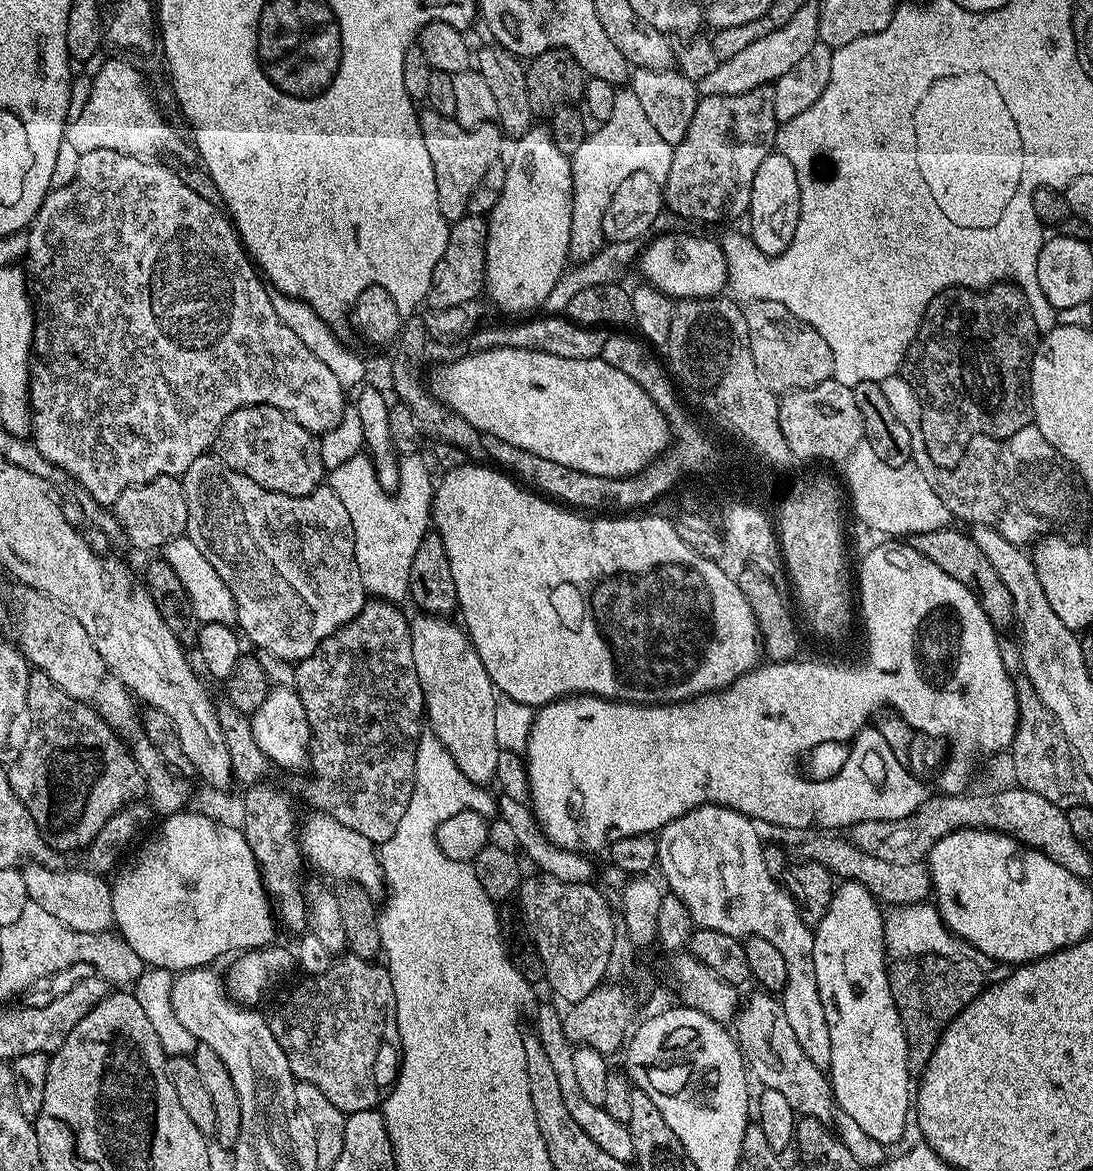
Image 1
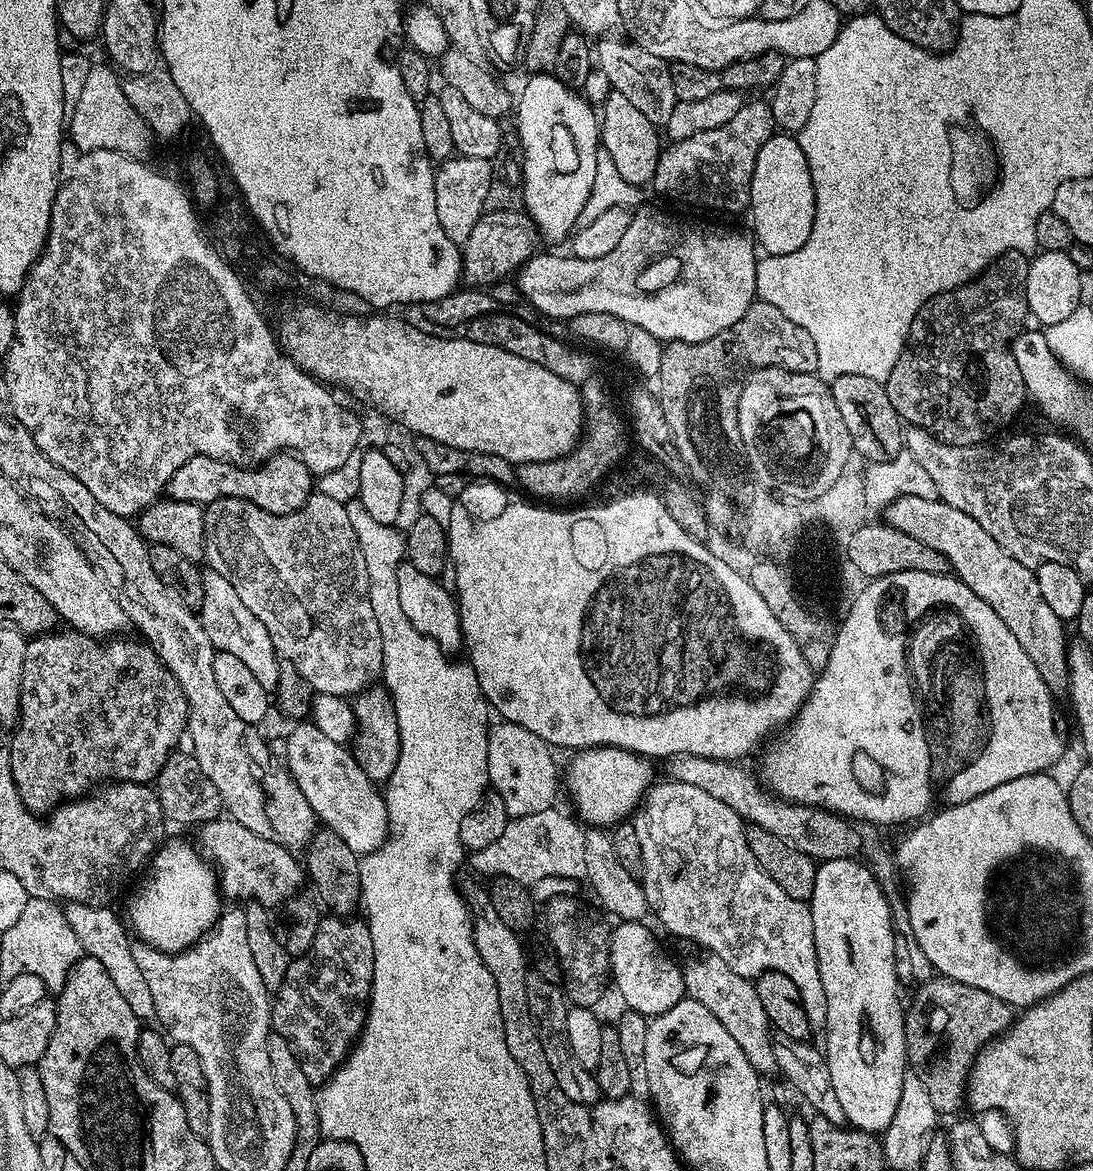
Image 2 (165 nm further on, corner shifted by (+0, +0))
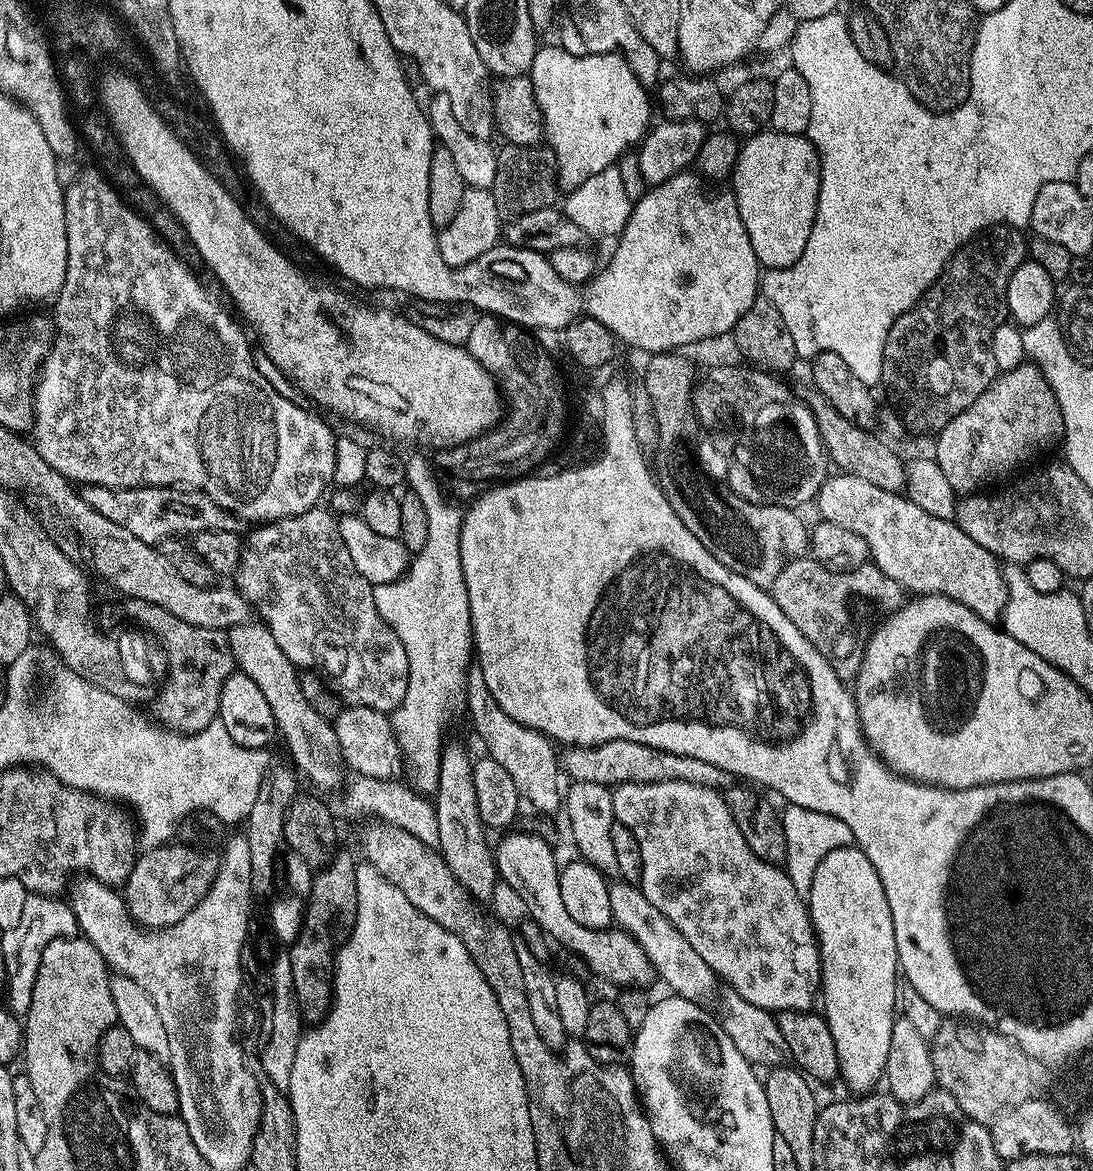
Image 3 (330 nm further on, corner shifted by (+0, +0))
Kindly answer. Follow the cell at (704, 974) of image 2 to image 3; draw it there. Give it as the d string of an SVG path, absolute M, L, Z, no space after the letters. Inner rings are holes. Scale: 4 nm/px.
M612 882L609 883L608 888L610 910L615 927L622 932L630 933L634 942L638 942L638 946L642 946L642 950L646 950L646 958L650 958L653 973L659 979L660 976L664 979L669 993L687 1000L704 1002L712 991L714 991L713 993L717 991L716 973L710 970L710 966L706 966L706 961L698 955L698 950L694 950L694 946L690 946L690 942L686 942L686 938L682 938L682 930L678 930L674 926L674 922L670 922L670 918L666 918L666 914L662 914L658 910L658 906L654 906L654 902L650 902L637 885Z

